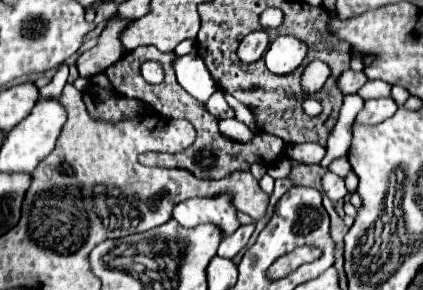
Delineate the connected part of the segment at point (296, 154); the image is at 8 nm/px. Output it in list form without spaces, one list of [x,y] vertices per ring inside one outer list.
[[[305,142],[305,144],[287,146],[285,154],[297,162],[303,162],[303,164],[319,164],[323,160],[325,148],[319,144],[313,144],[313,142]]]

